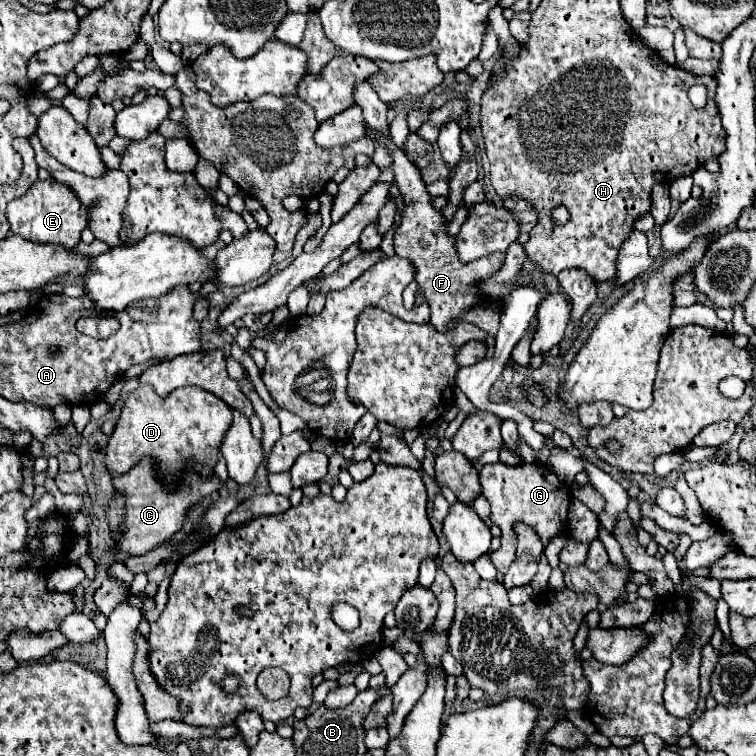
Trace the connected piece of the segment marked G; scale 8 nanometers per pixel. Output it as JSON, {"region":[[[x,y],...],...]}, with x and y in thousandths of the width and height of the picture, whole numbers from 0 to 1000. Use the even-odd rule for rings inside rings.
{"region":[[[647,612],[634,623],[634,644],[639,657],[649,665],[649,692],[663,700],[663,724],[649,731],[649,742],[660,758],[671,758],[673,747],[681,742],[681,689],[694,689],[697,694],[702,694],[713,705],[718,718],[726,718],[734,708],[745,708],[750,702],[755,649],[750,639],[745,639],[726,618],[716,612]]]}

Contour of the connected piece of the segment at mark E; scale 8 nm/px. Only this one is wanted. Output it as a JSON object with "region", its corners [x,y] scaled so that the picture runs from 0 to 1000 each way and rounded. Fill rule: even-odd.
{"region":[[[49,237],[36,258],[20,263],[9,274],[9,290],[17,311],[25,311],[46,321],[73,321],[86,329],[97,329],[104,321],[107,306],[115,300],[115,279],[83,242],[73,237]]]}

